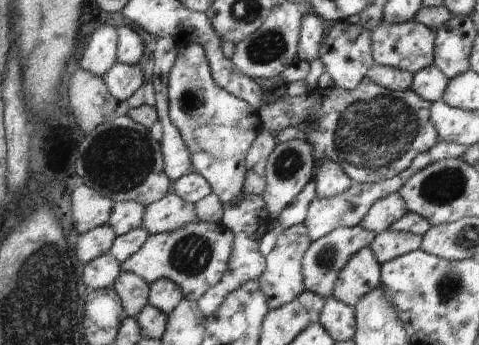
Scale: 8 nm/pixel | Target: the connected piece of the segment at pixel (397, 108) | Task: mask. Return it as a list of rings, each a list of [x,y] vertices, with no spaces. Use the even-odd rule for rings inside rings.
[[[369,78],[351,91],[337,86],[317,87],[300,96],[284,93],[274,102],[263,103],[258,110],[262,129],[276,134],[285,126],[295,127],[311,145],[313,153],[312,177],[276,217],[279,230],[303,224],[309,205],[316,198],[315,173],[321,161],[335,161],[347,177],[362,184],[379,183],[405,171],[414,156],[429,151],[439,141],[430,119],[431,104],[413,90],[388,90]],[[307,119],[313,125],[307,125]]]

